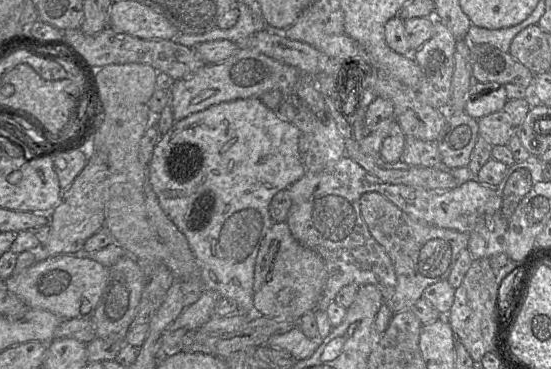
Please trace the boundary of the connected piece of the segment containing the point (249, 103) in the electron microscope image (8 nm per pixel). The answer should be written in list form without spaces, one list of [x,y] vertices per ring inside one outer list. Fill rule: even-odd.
[[[258,97],[237,99],[211,106],[180,121],[176,121],[169,131],[161,136],[157,142],[150,164],[148,165],[149,180],[162,210],[187,238],[190,248],[199,263],[200,279],[204,289],[214,290],[222,298],[235,300],[238,311],[247,314],[249,318],[263,316],[254,309],[253,285],[255,264],[261,243],[274,224],[269,213],[269,205],[272,198],[279,191],[287,189],[290,185],[300,180],[307,172],[299,152],[300,135],[301,131],[294,124],[280,119]]]

